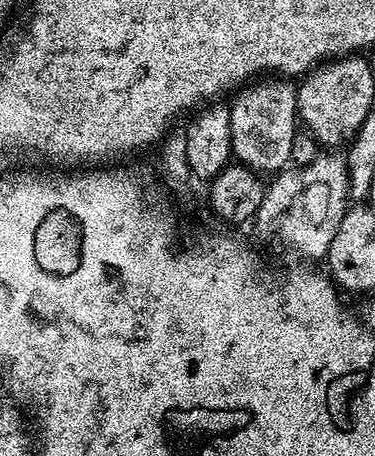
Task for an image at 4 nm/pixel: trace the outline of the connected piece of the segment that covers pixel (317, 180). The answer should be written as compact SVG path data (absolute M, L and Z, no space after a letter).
M320 152L313 163L299 168L288 167L272 181L275 182L266 186L257 214L260 231L272 233L299 257L326 258L329 243L333 243L333 235L337 235L337 227L341 227L341 219L349 208L350 176L344 154Z

